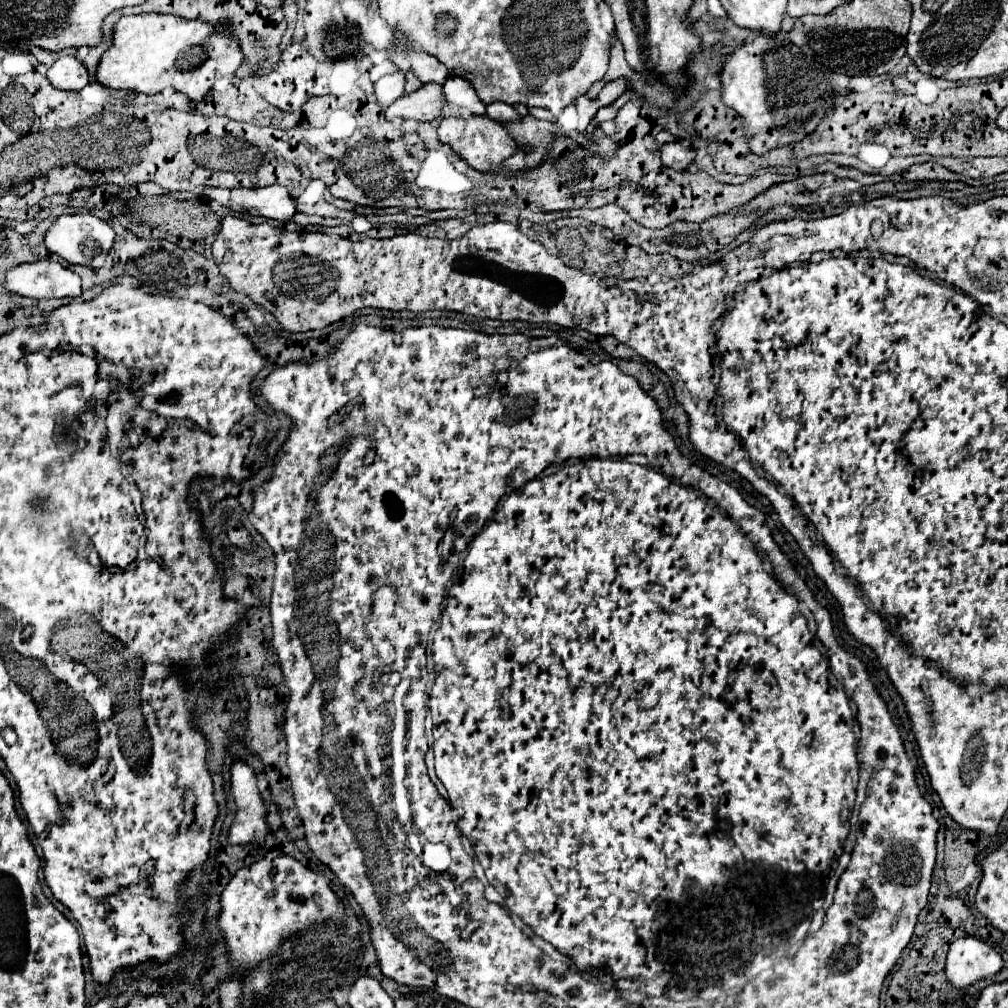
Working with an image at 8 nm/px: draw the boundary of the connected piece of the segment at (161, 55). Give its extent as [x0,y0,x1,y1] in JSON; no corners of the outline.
[96,13,244,101]

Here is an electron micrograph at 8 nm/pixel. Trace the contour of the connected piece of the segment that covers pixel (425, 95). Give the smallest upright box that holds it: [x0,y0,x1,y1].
[386,83,444,121]

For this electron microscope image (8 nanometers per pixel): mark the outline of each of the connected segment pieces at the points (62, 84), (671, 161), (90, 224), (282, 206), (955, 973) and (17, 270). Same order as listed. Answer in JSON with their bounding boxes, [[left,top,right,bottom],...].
[[48,57,88,89],[660,141,696,171],[44,215,114,269],[202,185,296,221],[946,937,1002,989],[6,259,82,299]]

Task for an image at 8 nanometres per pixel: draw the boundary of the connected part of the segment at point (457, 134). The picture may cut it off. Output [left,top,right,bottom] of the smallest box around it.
[438,115,518,171]

